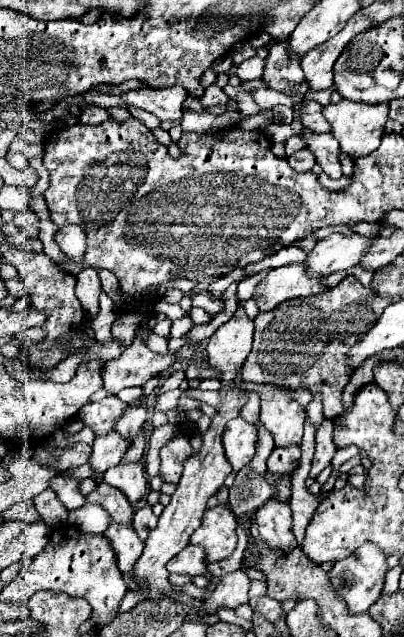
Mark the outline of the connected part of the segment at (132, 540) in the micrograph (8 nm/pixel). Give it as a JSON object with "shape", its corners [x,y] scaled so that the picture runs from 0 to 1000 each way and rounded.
{"shape":[[[275,816],[275,826],[260,832],[260,845],[275,851],[275,857],[285,863],[295,895],[304,901],[324,901],[329,885],[354,863],[354,848],[334,838],[329,823],[295,826],[295,819]]]}

